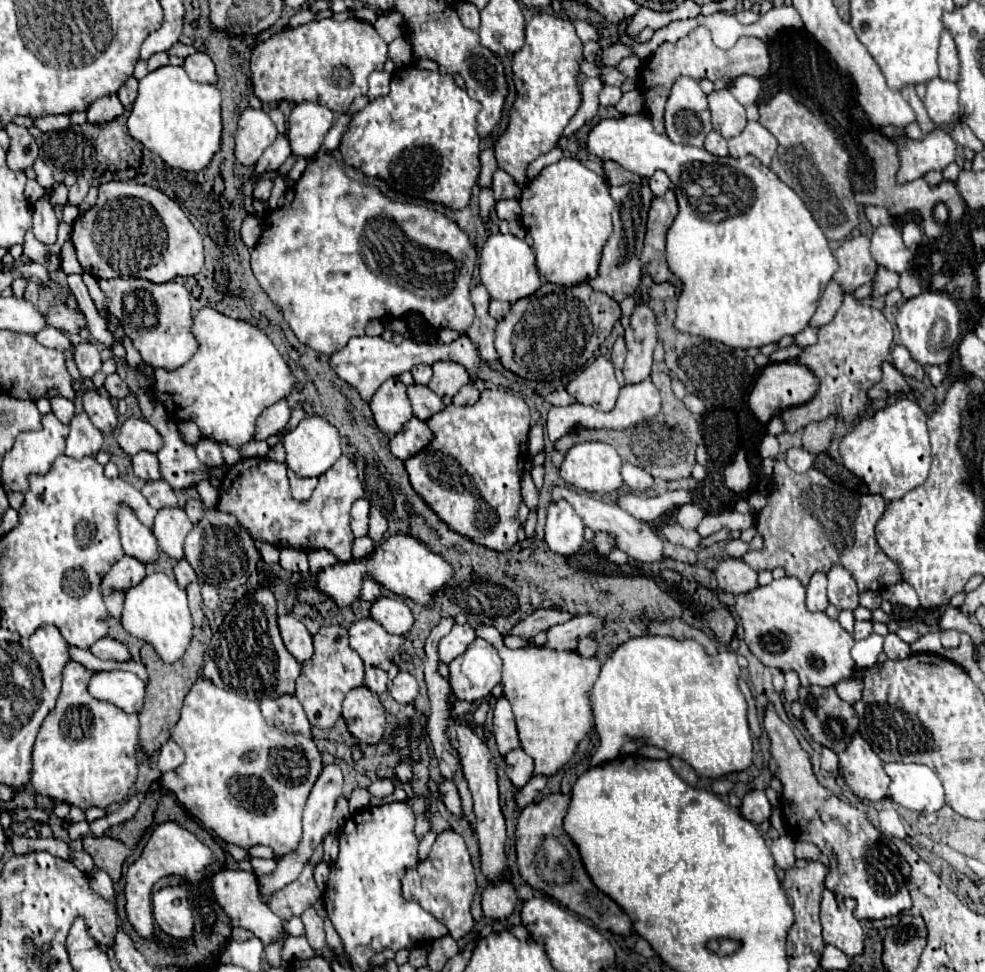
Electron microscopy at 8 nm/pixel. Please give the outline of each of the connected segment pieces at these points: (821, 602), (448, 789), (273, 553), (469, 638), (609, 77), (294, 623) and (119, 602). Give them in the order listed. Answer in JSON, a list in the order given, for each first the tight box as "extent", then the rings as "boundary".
[{"extent":[807,572,827,612],"boundary":[[[815,572],[807,584],[807,608],[811,612],[819,612],[825,610],[827,604],[827,576],[823,572]]]},{"extent":[437,778,465,820],"boundary":[[[441,778],[441,782],[437,784],[437,788],[439,788],[439,794],[441,794],[443,802],[445,802],[445,808],[447,808],[451,814],[455,814],[455,816],[459,816],[459,818],[465,820],[465,816],[463,816],[463,806],[461,806],[461,794],[459,794],[459,790],[457,790],[457,784],[455,784],[453,780]]]},{"extent":[257,542,279,562],"boundary":[[[257,542],[257,548],[259,548],[259,552],[261,552],[261,556],[263,556],[265,562],[267,562],[267,560],[279,560],[279,548],[277,548],[277,546]]]},{"extent":[439,624,475,664],"boundary":[[[469,624],[453,626],[453,630],[439,642],[439,660],[449,664],[457,656],[461,656],[475,638],[475,630]]]},{"extent":[601,68,627,86],"boundary":[[[603,68],[601,80],[603,80],[605,84],[611,84],[611,86],[621,86],[627,78],[625,78],[617,68]]]},{"extent":[279,614,313,662],"boundary":[[[289,614],[279,616],[279,630],[281,630],[281,638],[283,638],[287,650],[299,662],[305,662],[305,660],[309,660],[313,656],[311,634],[307,632],[307,628],[299,620],[295,620]]]},{"extent":[105,592,123,618],"boundary":[[[113,592],[105,598],[105,606],[107,606],[107,612],[113,616],[113,618],[119,618],[121,616],[121,606],[123,606],[123,596],[119,592]]]}]

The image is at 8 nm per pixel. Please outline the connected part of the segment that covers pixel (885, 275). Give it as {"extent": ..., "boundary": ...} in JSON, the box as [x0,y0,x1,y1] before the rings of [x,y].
{"extent":[871,268,899,298],"boundary":[[[879,268],[877,276],[875,276],[875,282],[873,282],[871,296],[873,298],[881,298],[881,296],[889,294],[891,290],[897,288],[897,282],[899,282],[899,276],[895,272],[889,272],[887,268]]]}

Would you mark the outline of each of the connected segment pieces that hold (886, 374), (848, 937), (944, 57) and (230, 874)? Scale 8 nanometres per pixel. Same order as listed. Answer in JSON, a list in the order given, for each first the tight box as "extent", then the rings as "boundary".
[{"extent":[879,362,909,394],"boundary":[[[883,362],[883,378],[879,382],[879,386],[883,390],[887,390],[887,394],[895,394],[895,392],[907,392],[909,384],[903,378],[901,372],[897,372],[889,362]]]},{"extent":[821,890,863,956],"boundary":[[[825,890],[821,900],[821,926],[827,944],[837,946],[847,956],[857,956],[863,952],[863,930],[854,916],[856,901],[847,898],[837,901],[833,892]]]},{"extent":[939,30,959,82],"boundary":[[[949,30],[941,32],[941,44],[939,44],[939,76],[949,82],[957,82],[959,78],[959,60],[957,60],[957,48],[953,42],[953,36]]]},{"extent":[209,870,283,944],"boundary":[[[219,870],[209,876],[209,890],[213,896],[213,902],[227,914],[229,924],[233,928],[247,928],[251,930],[263,944],[269,944],[271,940],[277,940],[281,936],[281,924],[283,920],[275,916],[269,906],[261,900],[259,882],[253,872],[245,870]]]}]

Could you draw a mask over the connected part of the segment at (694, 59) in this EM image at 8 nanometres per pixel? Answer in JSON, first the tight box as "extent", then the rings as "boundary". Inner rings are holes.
{"extent":[641,26,769,134],"boundary":[[[697,26],[695,30],[691,30],[685,38],[673,42],[665,42],[657,48],[657,52],[643,64],[641,68],[641,90],[645,96],[645,112],[649,116],[649,120],[655,126],[657,134],[665,134],[665,120],[663,120],[663,112],[665,112],[665,104],[671,92],[673,82],[679,76],[689,76],[695,80],[725,80],[731,82],[737,76],[743,74],[751,74],[755,78],[761,78],[763,74],[767,74],[769,70],[769,52],[767,52],[767,44],[759,38],[751,38],[751,36],[741,36],[737,40],[737,44],[729,50],[721,50],[713,44],[711,32],[705,26]]]}

